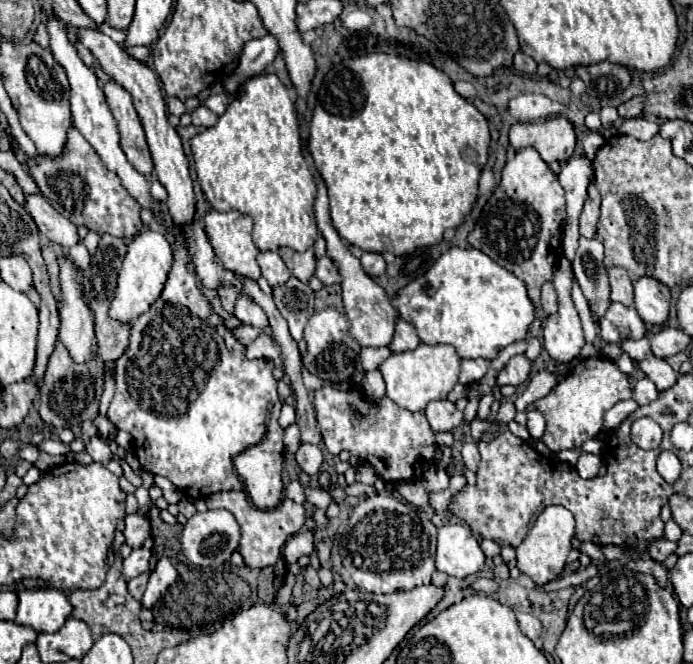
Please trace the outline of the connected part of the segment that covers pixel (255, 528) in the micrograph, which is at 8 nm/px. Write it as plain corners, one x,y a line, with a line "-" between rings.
223,491
208,496
206,498
206,506
210,510
224,508
224,510
232,512
232,516
240,524
240,532
242,532
238,552
242,554
244,564
250,570
260,570
260,568
266,568
270,564
276,564
276,560
280,556
280,548
284,546
284,542
292,534
302,530
302,526
306,524
306,510
304,510
304,506
300,506
300,504
288,500
288,498
284,498
284,502
278,508
274,508
274,510
258,510
258,508
254,508
248,502
248,496
244,494
244,491

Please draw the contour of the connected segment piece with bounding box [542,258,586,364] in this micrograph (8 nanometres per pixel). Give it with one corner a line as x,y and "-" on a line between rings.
566,258
558,262
554,282
552,282
558,294
560,310
558,314
552,314
542,322
544,332
544,348
550,352
550,358
556,364
566,364
574,360
582,346
586,344
580,316
574,308
570,288
572,288
572,266

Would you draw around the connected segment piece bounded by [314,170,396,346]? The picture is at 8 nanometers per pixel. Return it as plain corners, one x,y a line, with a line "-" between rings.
314,170
314,178
318,182
318,196
314,202
314,214
316,214
316,222
318,222
318,230
322,232
322,236
326,238
326,248
328,248
328,256
338,264
338,270
342,274
342,298
344,298
344,308
346,308
346,316
350,322
350,334
352,338
360,344
360,346
388,346
394,334
394,326
396,326
396,312
392,310
390,298
386,296
384,288
380,288
360,266
360,260
356,256
352,256
350,248
342,242
342,238
338,236
338,232
334,230
332,222
330,222
330,210
328,210
328,194
326,194
326,186
320,178
320,174

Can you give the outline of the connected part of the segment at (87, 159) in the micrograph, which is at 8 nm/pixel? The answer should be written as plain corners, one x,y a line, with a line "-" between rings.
76,128
68,130
64,158
36,156
36,160
28,160
28,166
42,196
78,226
88,226
92,232
112,234
118,238
132,238
142,230
140,206
136,206
136,200
124,190
124,186
120,186
120,178
104,168
96,150
92,150

